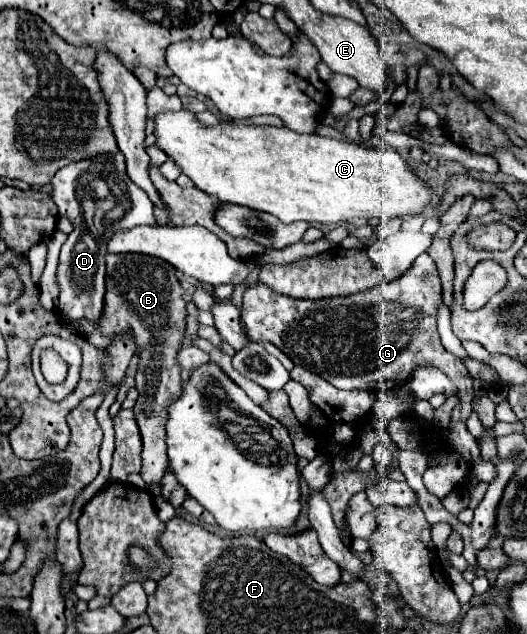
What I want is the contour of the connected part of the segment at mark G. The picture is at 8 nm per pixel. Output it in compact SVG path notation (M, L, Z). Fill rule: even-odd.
M420 254L416 258L416 264L412 264L412 268L392 284L382 284L378 288L356 292L350 296L322 298L322 300L294 300L276 294L272 288L258 282L244 292L242 326L252 342L272 342L294 364L308 368L310 372L316 372L332 386L342 390L358 388L358 390L368 390L372 394L384 390L396 390L402 386L404 380L410 378L416 366L440 368L444 374L448 374L452 380L458 382L458 396L462 400L456 406L456 410L452 410L451 420L466 422L468 416L472 414L470 402L474 398L474 388L472 382L468 380L468 372L460 362L460 358L446 352L436 332L436 308L440 304L440 298L442 298L442 286L436 272L436 264L428 254Z

